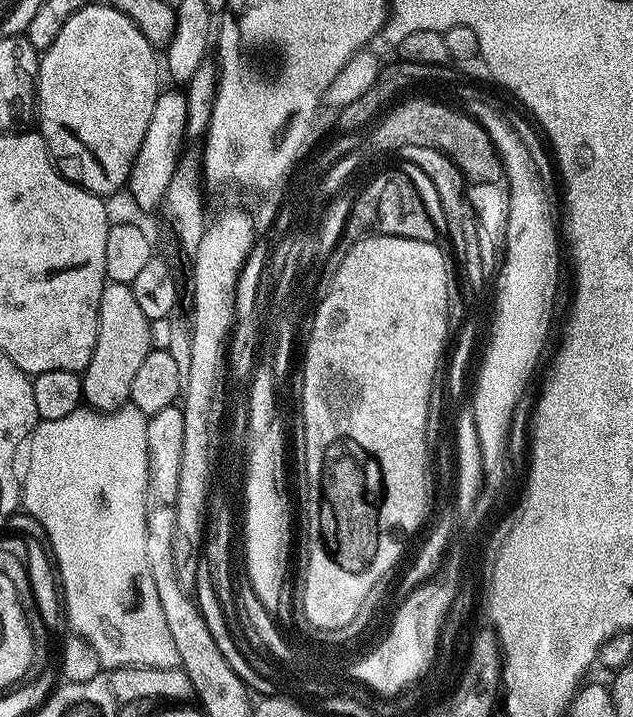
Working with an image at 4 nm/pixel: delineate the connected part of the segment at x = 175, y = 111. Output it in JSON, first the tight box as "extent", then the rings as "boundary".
{"extent":[126,91,187,212],"boundary":[[[161,91],[158,102],[154,102],[154,114],[150,114],[150,126],[146,126],[146,138],[142,138],[142,146],[138,146],[138,154],[134,166],[128,175],[126,192],[132,195],[132,200],[148,212],[165,203],[167,186],[175,174],[179,164],[182,149],[186,144],[186,102],[187,95],[183,91]]]}

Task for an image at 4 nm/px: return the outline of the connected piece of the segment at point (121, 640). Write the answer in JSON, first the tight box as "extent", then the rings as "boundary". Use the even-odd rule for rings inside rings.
{"extent":[22,402,180,669],"boundary":[[[131,402],[116,412],[98,412],[81,406],[66,414],[66,418],[40,420],[26,441],[28,469],[22,472],[23,511],[28,511],[44,527],[52,543],[71,631],[94,646],[105,669],[175,668],[180,663],[146,562],[147,425],[148,417]]]}

